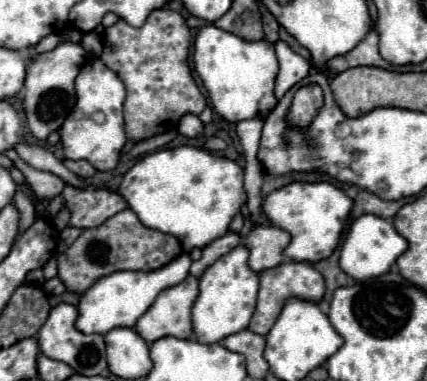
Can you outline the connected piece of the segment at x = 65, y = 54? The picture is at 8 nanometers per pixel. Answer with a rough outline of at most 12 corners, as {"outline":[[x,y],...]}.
{"outline":[[81,44],[29,62],[23,108],[45,140],[75,106]]}

